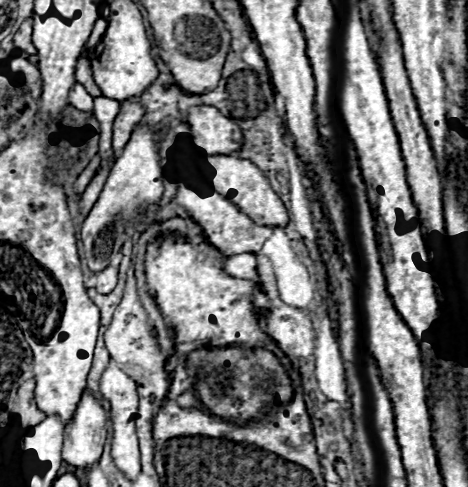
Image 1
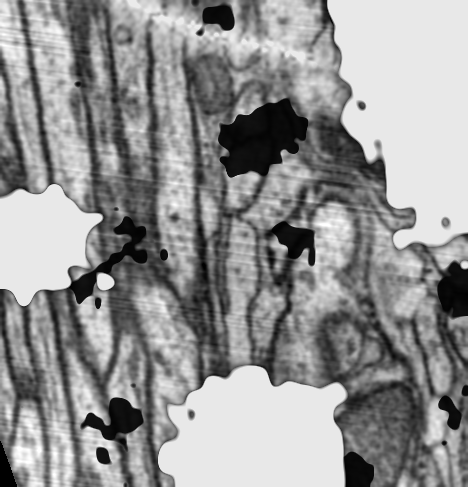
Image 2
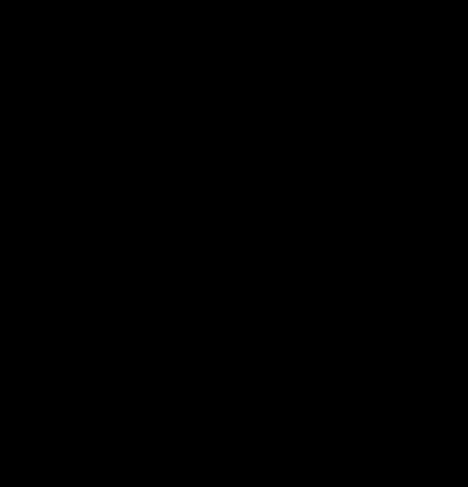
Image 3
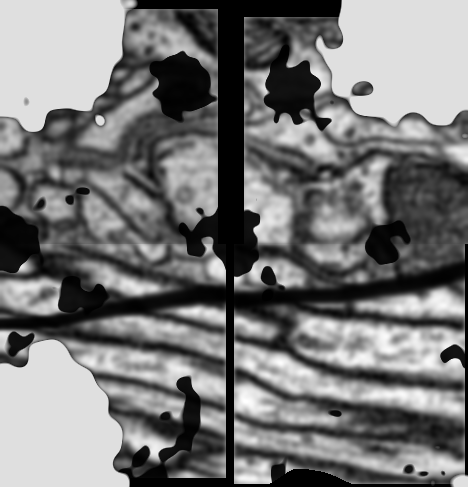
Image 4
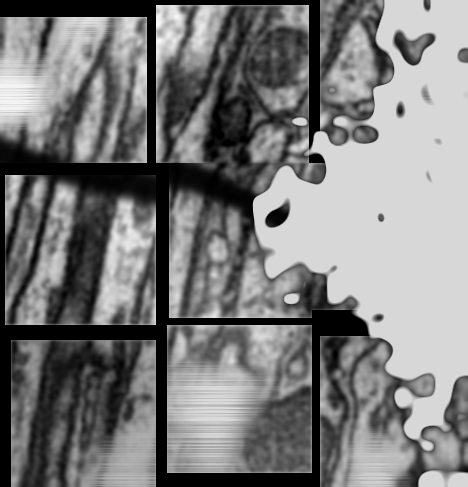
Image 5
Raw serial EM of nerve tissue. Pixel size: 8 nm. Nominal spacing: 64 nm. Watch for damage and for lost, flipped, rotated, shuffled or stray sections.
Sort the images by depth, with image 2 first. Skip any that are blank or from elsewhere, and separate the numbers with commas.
2, 1, 4, 5

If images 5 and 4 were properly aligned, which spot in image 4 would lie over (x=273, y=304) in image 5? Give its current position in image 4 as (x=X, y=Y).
(x=295, y=234)

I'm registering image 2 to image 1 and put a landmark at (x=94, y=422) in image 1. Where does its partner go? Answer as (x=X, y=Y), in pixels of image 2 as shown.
(x=461, y=336)

